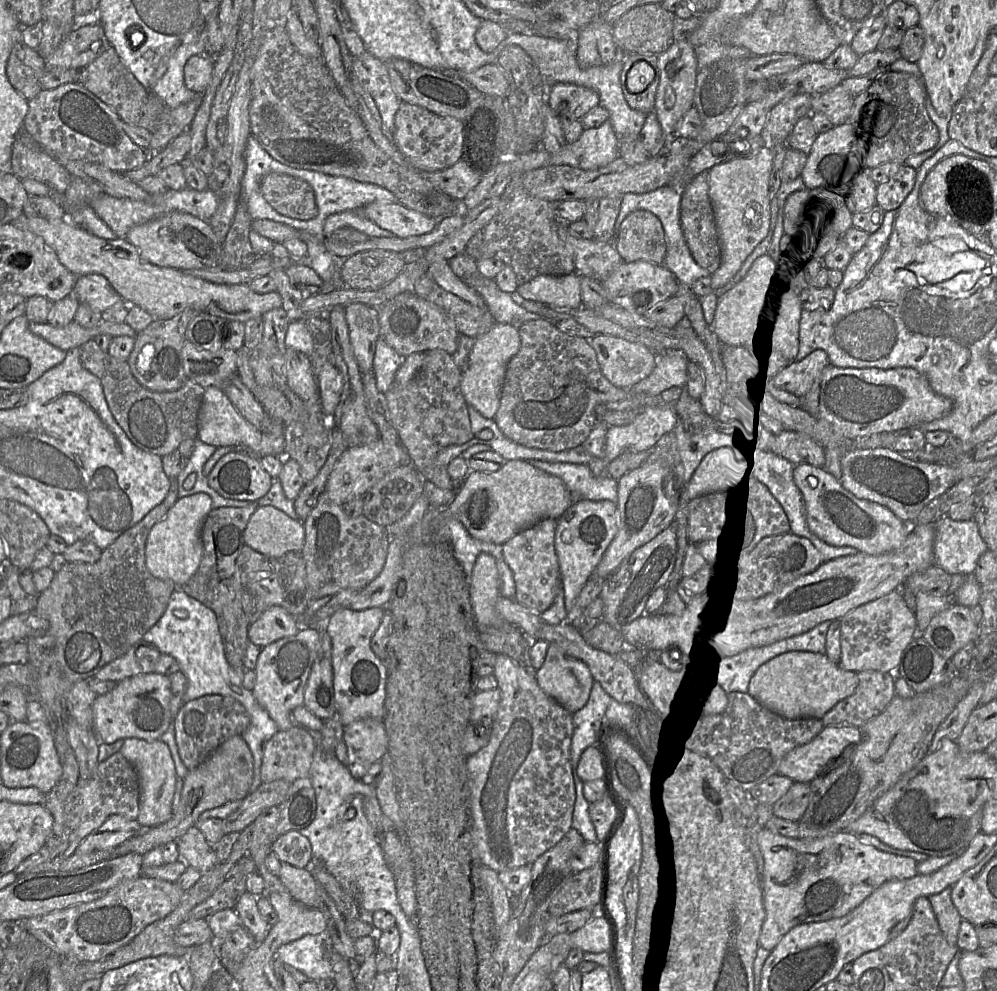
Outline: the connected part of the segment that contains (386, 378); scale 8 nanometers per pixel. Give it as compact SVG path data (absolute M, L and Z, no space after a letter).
M380 336L373 358L373 373L377 388L383 394L386 394L394 382L395 374L402 361L403 357L387 344L383 336Z

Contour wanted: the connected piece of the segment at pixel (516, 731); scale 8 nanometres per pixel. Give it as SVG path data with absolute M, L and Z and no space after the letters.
M496 655L492 675L497 679L497 689L501 692L501 700L494 718L489 742L478 752L467 758L467 777L470 787L471 833L479 861L482 865L500 873L522 866L530 866L538 857L555 846L571 829L573 809L576 801L570 753L574 725L572 714L541 690L532 670L525 669L508 656Z

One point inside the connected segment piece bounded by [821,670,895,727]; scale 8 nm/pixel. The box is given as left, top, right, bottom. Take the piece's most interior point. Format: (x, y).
(875, 690)

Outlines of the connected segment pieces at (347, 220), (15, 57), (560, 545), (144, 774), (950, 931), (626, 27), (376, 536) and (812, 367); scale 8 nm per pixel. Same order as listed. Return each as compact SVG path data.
M345 210L328 216L324 223L324 235L328 237L336 230L346 227L354 228L370 237L396 237L392 232L382 229L366 218L358 210Z
M22 25L11 33L11 52L6 65L10 84L27 100L39 94L39 78L47 69L45 59L36 49L26 46L21 40Z
M581 500L558 519L554 547L558 559L565 610L569 613L617 533L617 504Z
M127 738L120 749L121 754L134 766L139 780L138 822L144 829L150 829L168 822L172 817L172 802L177 774L170 749L160 739L146 741Z
M951 887L944 888L928 899L943 935L949 943L956 944L962 918L952 902Z
M660 4L635 7L614 23L614 41L628 54L660 55L674 43L674 17Z
M327 495L320 496L318 503L303 522L305 529L304 546L301 550L305 562L305 581L310 600L331 597L345 589L361 590L381 572L389 544L386 527L368 520L364 515L351 518L342 505L331 501Z
M817 349L808 356L793 362L774 378L775 383L796 396L803 397L813 386L823 369L829 365L825 351Z

